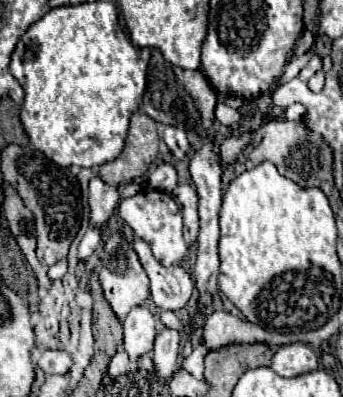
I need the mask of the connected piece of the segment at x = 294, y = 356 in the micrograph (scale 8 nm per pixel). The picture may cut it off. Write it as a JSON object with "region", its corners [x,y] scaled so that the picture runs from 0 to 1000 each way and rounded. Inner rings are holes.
{"region":[[[886,861],[828,866],[793,902],[793,932],[828,952],[851,952],[927,927],[927,892]]]}

